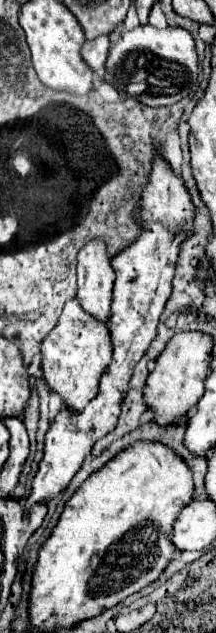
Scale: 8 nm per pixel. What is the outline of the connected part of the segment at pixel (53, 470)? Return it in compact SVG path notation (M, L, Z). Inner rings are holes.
M155 157L149 183L141 197L139 217L145 231L133 245L129 245L127 249L119 251L113 257L113 267L117 275L113 289L113 303L111 303L111 319L109 319L109 329L113 339L113 359L107 371L103 373L103 379L99 381L99 393L89 401L89 405L83 411L71 411L69 407L61 407L61 411L53 419L45 439L45 455L33 479L33 491L27 497L25 505L27 513L41 499L55 499L57 495L61 495L65 487L71 483L73 475L81 469L85 457L91 455L95 441L99 441L101 437L105 437L109 431L115 429L121 411L121 401L129 387L133 369L137 361L145 355L151 339L155 337L159 317L171 295L171 283L181 243L187 241L195 229L193 227L195 205L183 181L175 177L169 163L161 157Z

